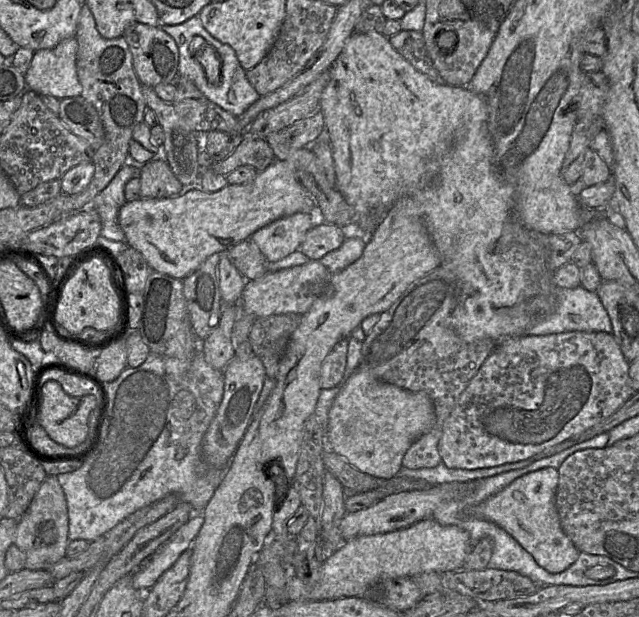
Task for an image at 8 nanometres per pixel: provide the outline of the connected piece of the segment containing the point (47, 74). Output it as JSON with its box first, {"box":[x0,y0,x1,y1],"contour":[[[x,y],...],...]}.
{"box":[25,36,82,100],"contour":[[[72,36],[53,48],[36,51],[25,74],[27,88],[60,100],[80,96],[82,85],[76,68],[77,49],[76,37]]]}

